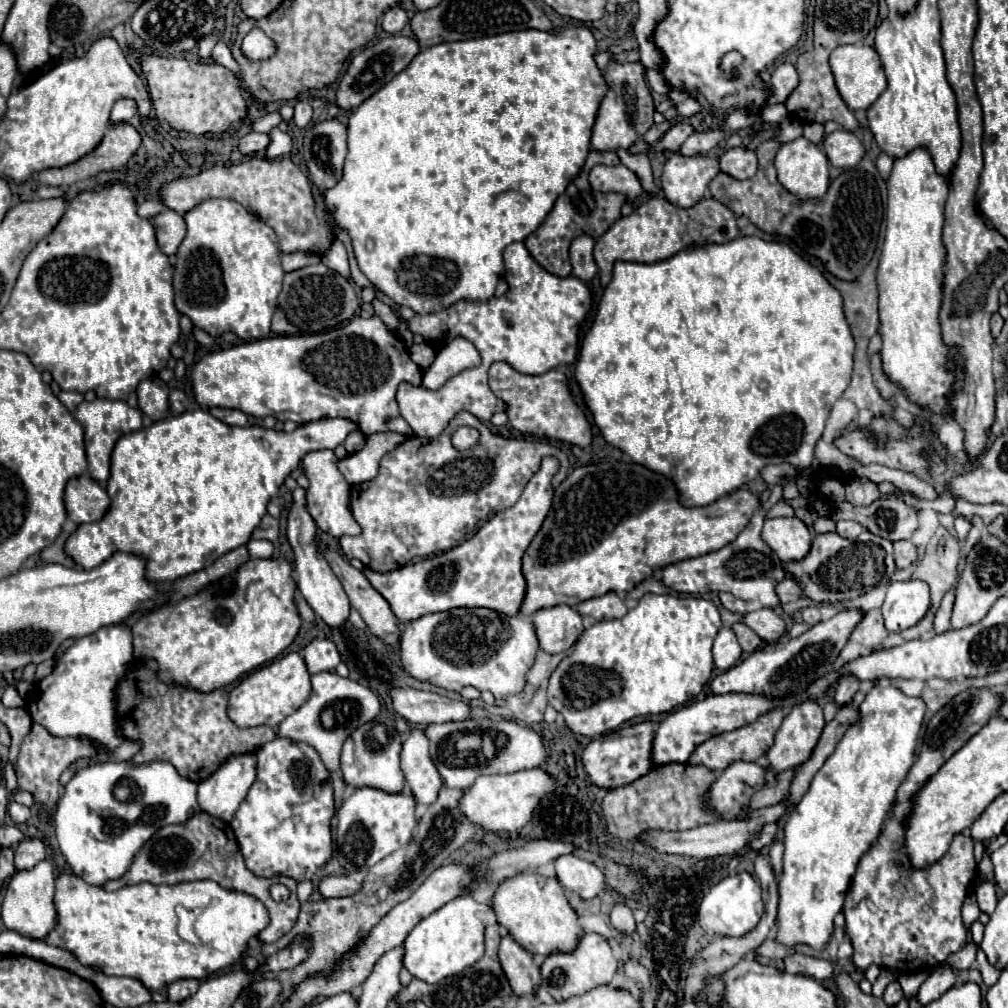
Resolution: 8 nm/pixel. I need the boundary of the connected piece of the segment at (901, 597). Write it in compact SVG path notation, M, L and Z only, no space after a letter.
M920 581L890 583L882 605L882 615L888 631L904 631L914 627L928 611L928 585Z

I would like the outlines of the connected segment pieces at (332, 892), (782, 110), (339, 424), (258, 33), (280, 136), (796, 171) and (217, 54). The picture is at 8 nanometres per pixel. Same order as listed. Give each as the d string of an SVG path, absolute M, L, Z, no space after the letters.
M328 875L320 881L318 885L322 897L348 897L348 895L354 895L362 889L362 883L354 881L352 877L334 877L334 875Z
M774 104L766 106L761 111L761 118L771 124L779 124L788 117L789 113L784 104Z
M196 409L194 411L188 411L180 413L180 415L172 415L172 417L166 417L162 421L156 421L154 425L150 427L144 427L140 431L134 431L134 433L128 433L128 435L122 435L114 447L114 453L112 453L112 475L108 479L108 495L112 499L112 505L108 509L108 513L104 515L102 521L98 523L88 523L88 525L80 525L76 533L70 535L68 543L66 543L66 553L78 563L82 565L84 569L92 569L96 565L100 565L102 561L106 561L114 551L124 551L124 553L136 553L136 555L142 555L148 559L148 567L146 569L146 575L154 581L176 581L180 577L186 577L190 573L196 573L196 571L202 571L204 567L212 565L218 557L222 557L224 553L236 549L236 547L242 547L250 541L250 535L252 531L260 525L260 519L266 515L266 505L268 501L272 499L272 495L278 493L278 489L282 487L284 479L300 465L302 457L310 451L320 451L320 449L336 449L340 443L344 443L346 435L350 431L356 429L356 423L352 423L350 419L320 419L320 421L312 421L312 423L306 423L306 425L300 425L296 431L292 433L286 433L286 431L276 431L276 429L266 429L266 427L260 427L260 425L250 425L250 427L228 427L226 423L218 421L216 417L212 417L209 411L204 409Z
M254 27L242 41L242 53L248 59L268 59L274 55L274 51L276 51L276 45L258 27Z
M276 127L276 129L272 129L270 139L272 139L272 141L270 141L268 149L266 149L266 157L268 157L268 159L276 159L276 157L282 157L282 155L288 155L288 153L290 153L290 149L292 149L292 139L290 139L290 135L282 133L282 131Z
M804 137L784 143L776 155L778 181L800 201L820 199L830 183L828 157Z
M226 39L218 41L218 45L216 45L216 47L214 47L214 51L212 51L212 59L214 59L214 61L218 61L220 65L228 67L228 69L230 69L230 71L234 71L236 75L240 75L238 63L232 59L232 53L230 53L230 45L228 45L228 41L226 41Z

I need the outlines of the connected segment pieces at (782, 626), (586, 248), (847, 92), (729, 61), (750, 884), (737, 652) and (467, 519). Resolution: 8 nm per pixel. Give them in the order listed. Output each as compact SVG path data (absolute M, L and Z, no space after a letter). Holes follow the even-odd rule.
M774 609L750 611L742 617L742 623L746 623L758 637L762 637L768 643L778 641L786 633L786 623Z
M580 235L572 241L570 245L570 263L572 263L572 273L582 279L582 281L590 281L598 267L594 263L592 257L592 249L594 249L594 239L590 235Z
M862 43L836 47L830 55L830 67L832 67L834 79L836 79L836 87L844 99L844 103L852 111L868 109L886 89L886 75L884 75L880 57L874 47L866 47Z
M732 51L732 53L726 53L722 59L720 59L720 69L726 77L734 77L738 67L742 65L744 57L738 53L738 51Z
M742 871L742 873L722 879L718 885L714 885L704 895L700 909L698 909L698 921L700 921L700 927L708 935L744 937L746 933L750 933L758 925L762 913L764 913L764 903L760 899L760 885L750 873Z
M722 627L714 639L714 647L712 647L712 657L714 657L714 665L722 671L726 671L728 667L732 667L742 655L742 649L738 645L738 639L734 635L732 629Z
M466 411L456 415L450 421L448 429L442 431L436 439L410 435L406 437L404 443L400 443L396 449L392 449L390 453L382 457L378 477L350 487L350 511L362 527L362 535L340 537L340 547L344 551L344 557L360 559L368 569L378 571L378 573L388 573L398 567L404 567L416 557L424 559L424 557L440 555L456 547L458 541L470 535L478 527L480 521L486 521L492 513L512 507L520 499L528 479L540 469L540 463L544 457L556 457L560 463L560 469L554 475L554 487L558 487L568 475L568 457L558 447L552 447L548 443L538 443L538 441L506 439L506 437L494 435L480 419L476 419L474 415ZM460 425L470 425L480 431L480 443L472 451L462 453L454 449L450 443L452 431Z

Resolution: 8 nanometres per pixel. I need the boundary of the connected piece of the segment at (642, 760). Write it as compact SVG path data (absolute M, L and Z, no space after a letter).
M650 721L638 723L638 725L628 725L620 731L612 731L612 733L598 737L598 739L592 739L584 747L582 757L580 757L590 781L598 787L614 789L614 787L628 785L628 783L636 781L638 777L646 775L654 767L652 759L650 759L652 739L654 739L654 727Z

